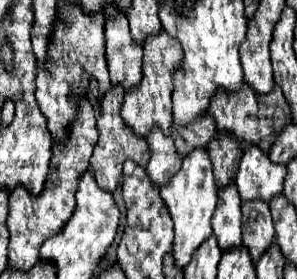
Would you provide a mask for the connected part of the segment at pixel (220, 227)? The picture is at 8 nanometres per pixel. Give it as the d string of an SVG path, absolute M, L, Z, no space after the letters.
M226 186L218 190L218 208L212 216L212 230L218 240L218 246L226 252L242 246L242 212L240 212L240 196L236 194L236 186Z

